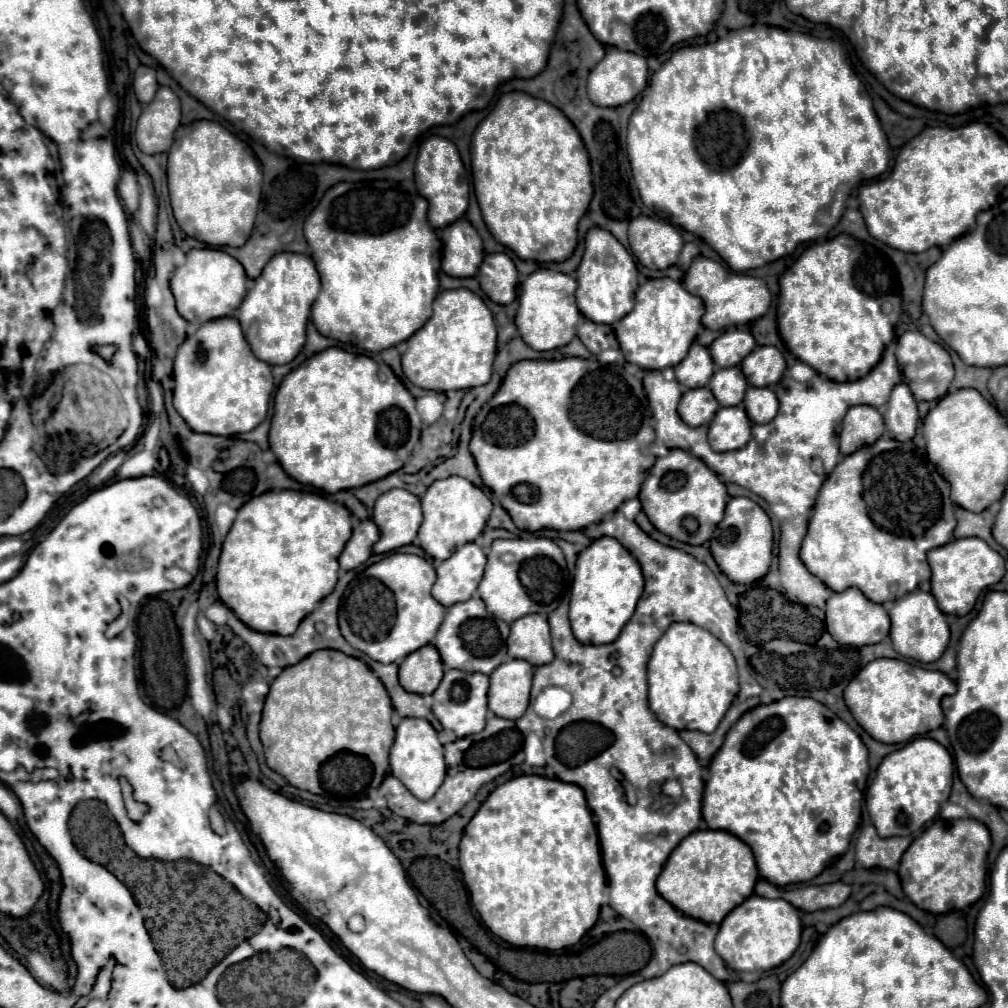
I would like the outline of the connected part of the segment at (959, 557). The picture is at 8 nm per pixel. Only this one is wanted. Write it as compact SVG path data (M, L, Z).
M951 540L949 544L941 546L941 548L935 548L929 552L927 556L929 560L929 566L931 566L931 594L935 596L937 600L937 606L941 608L941 612L945 614L955 614L955 616L965 616L973 610L979 594L987 588L987 586L993 586L997 584L1003 574L1005 574L1005 562L1001 558L999 552L995 552L987 542L983 540Z

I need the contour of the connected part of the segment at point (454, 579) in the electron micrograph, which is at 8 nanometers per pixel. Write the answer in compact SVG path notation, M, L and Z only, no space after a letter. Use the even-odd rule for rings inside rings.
M475 542L461 546L451 558L437 566L437 580L433 584L433 598L443 606L453 606L469 600L483 578L485 552Z

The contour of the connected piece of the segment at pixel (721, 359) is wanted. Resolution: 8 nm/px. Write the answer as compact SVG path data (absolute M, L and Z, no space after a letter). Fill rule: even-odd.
M731 328L725 334L721 334L713 344L709 346L709 352L713 356L713 362L719 368L729 368L729 366L739 366L741 360L755 348L755 340L751 332Z

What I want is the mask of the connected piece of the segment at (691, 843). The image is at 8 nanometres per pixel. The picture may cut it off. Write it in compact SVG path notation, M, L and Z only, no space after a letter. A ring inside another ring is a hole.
M697 830L671 852L657 878L657 892L685 916L719 924L737 904L745 902L759 878L753 852L737 836L721 830Z

